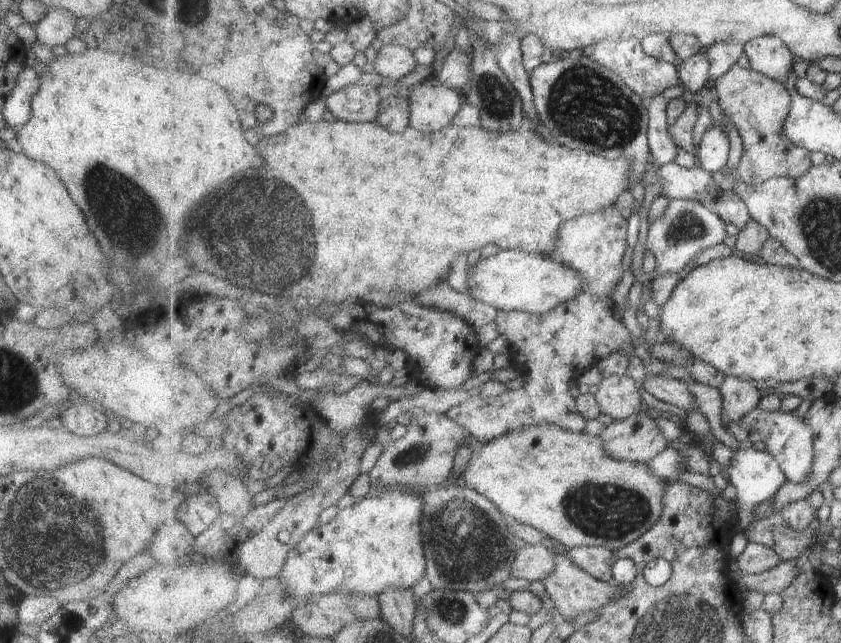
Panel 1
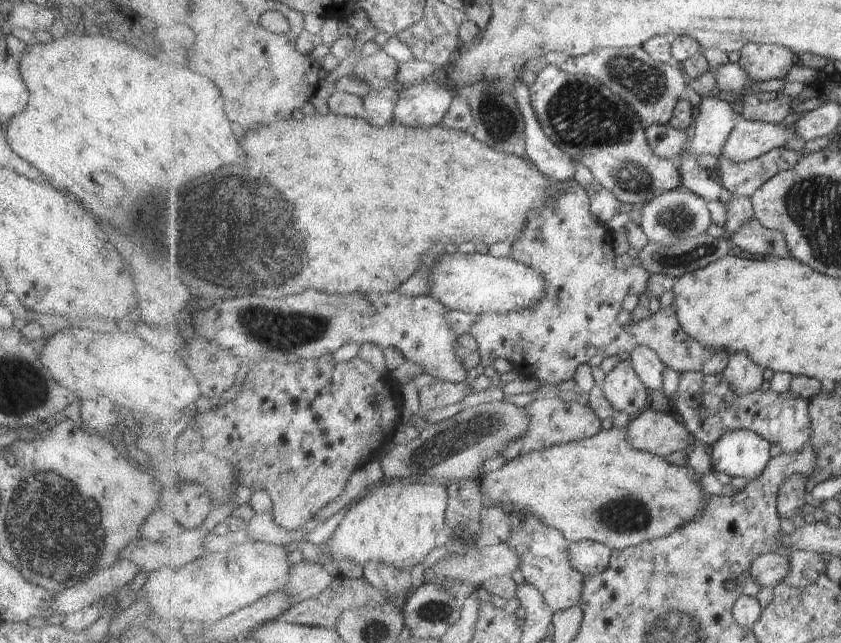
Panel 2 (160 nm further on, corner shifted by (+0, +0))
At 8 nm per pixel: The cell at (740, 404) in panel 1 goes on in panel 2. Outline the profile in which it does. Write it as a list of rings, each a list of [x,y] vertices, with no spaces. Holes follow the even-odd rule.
[[[743,352],[730,356],[730,362],[723,377],[729,382],[731,392],[735,392],[737,396],[745,396],[749,392],[760,390],[765,381],[763,369]]]

